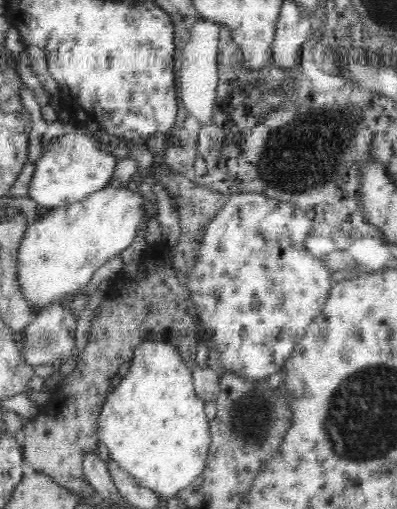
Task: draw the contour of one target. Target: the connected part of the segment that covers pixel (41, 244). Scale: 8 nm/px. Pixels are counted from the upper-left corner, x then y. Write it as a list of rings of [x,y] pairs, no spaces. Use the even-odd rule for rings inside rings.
[[[108,185],[81,202],[51,208],[46,217],[29,222],[18,249],[18,284],[29,307],[34,310],[33,306],[41,306],[44,311],[44,308],[64,303],[83,290],[99,267],[130,247],[137,233],[144,228],[144,211],[146,199],[140,191],[124,188],[124,185],[119,188]]]

